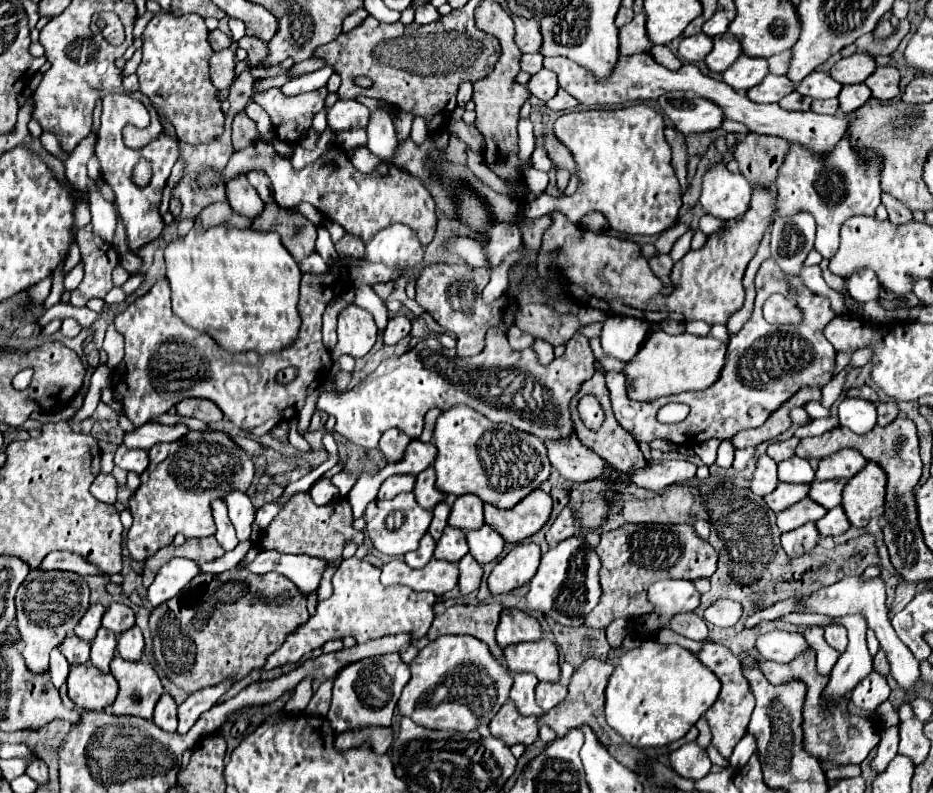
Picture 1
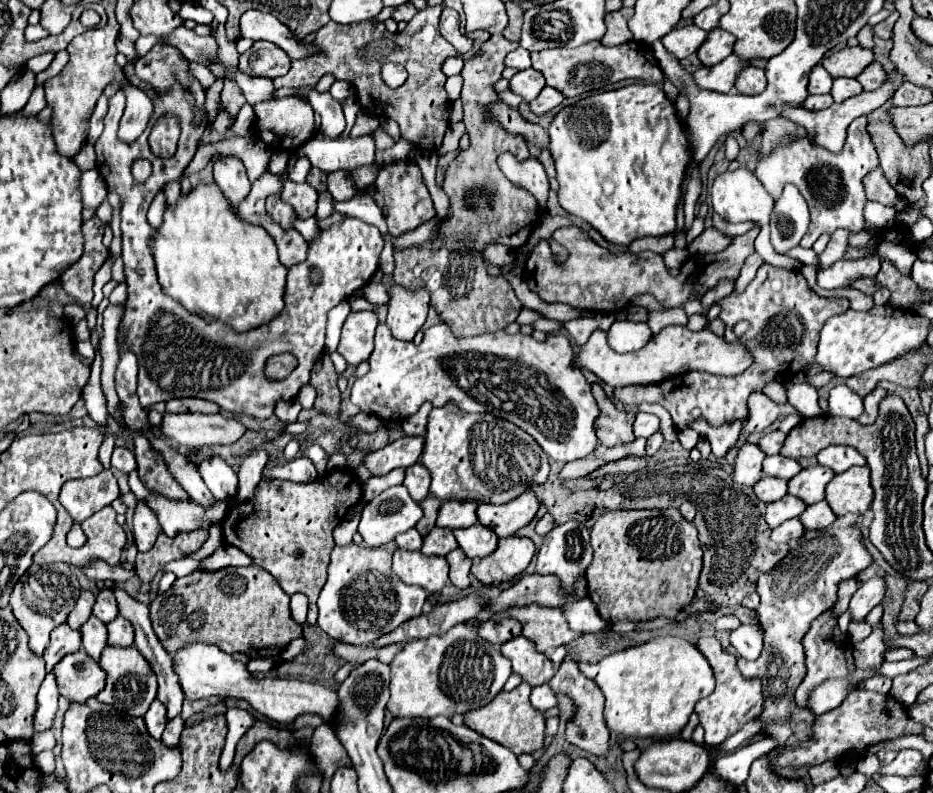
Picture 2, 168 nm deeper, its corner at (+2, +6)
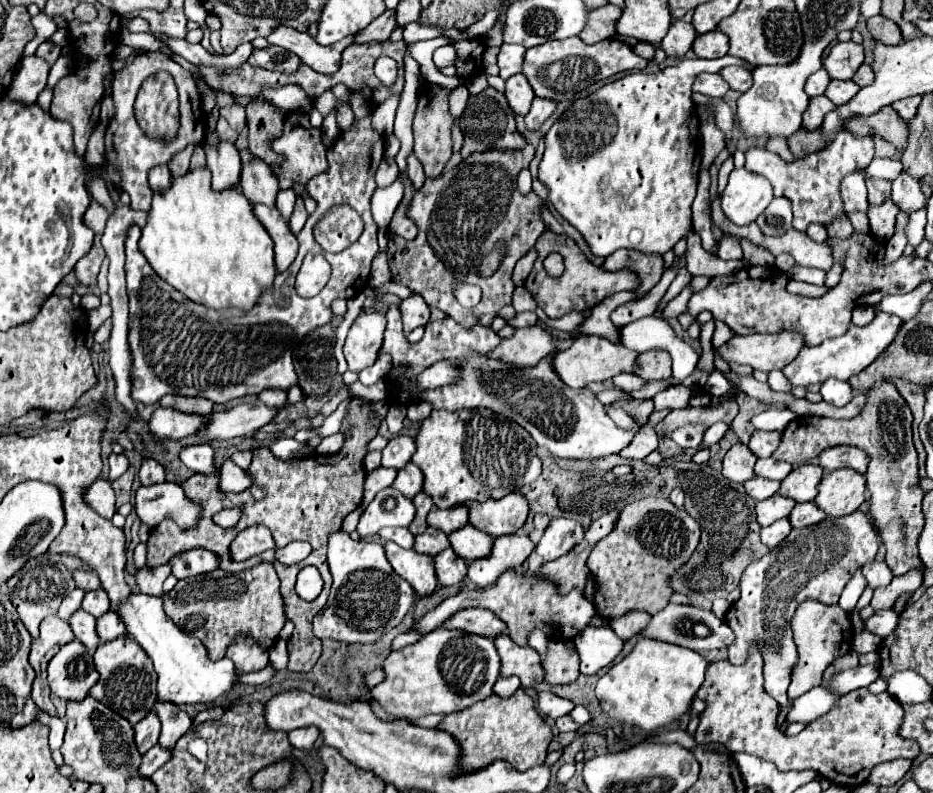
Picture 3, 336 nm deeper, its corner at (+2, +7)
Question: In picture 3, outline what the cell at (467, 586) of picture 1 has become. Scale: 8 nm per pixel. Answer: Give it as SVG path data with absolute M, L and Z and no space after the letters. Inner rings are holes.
M444 549L434 557L436 579L440 585L458 585L466 575L466 561L454 555L452 549Z

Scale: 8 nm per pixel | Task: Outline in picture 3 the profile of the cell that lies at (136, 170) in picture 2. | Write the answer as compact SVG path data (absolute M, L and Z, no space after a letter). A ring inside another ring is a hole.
M156 165L148 173L148 185L154 191L162 191L164 187L168 187L170 185L170 179L172 179L172 175L170 175L168 165Z

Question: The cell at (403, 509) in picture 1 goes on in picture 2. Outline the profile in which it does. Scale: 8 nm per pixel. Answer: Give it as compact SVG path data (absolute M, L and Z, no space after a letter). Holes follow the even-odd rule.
M392 486L368 502L362 510L358 532L366 546L380 548L410 528L422 518L422 508L414 502L404 486Z

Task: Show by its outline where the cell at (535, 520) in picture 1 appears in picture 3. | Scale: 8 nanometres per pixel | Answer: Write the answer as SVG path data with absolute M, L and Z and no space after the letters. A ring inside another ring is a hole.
M508 493L502 499L488 499L484 503L470 503L470 525L486 531L490 537L516 533L528 517L526 497Z

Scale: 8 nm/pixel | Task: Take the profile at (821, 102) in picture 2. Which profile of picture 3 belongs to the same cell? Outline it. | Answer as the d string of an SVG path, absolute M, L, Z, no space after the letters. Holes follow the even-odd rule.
M824 95L812 97L808 109L804 111L804 123L802 123L802 127L804 127L806 131L816 131L816 129L820 129L822 121L824 121L824 115L826 115L828 111L832 111L834 107L836 107L836 105L834 105L830 99L826 99Z

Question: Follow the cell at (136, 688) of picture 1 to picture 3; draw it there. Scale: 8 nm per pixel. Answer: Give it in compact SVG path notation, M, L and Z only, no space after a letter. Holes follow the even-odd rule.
M122 635L114 641L100 643L100 647L94 653L94 667L100 673L98 683L90 689L90 695L104 703L106 707L112 707L120 717L128 719L132 725L142 721L156 703L156 671L152 667L152 661L144 653L144 649L130 637Z

